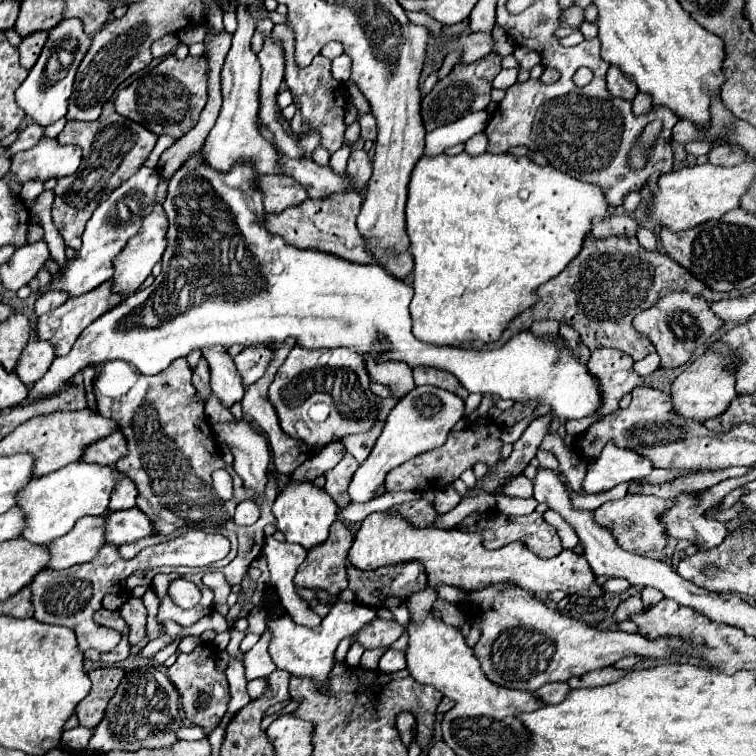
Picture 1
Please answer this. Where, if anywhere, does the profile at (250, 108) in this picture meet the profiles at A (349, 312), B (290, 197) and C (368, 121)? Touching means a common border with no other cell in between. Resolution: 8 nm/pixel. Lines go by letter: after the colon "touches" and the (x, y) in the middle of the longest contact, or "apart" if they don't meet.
A: touches (231, 166)
B: touches (271, 173)
C: apart

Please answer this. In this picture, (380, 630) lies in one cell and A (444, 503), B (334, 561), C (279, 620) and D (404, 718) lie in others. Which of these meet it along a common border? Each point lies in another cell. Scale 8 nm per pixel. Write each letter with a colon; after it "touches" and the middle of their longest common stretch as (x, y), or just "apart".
A: apart
B: apart
C: touches (365, 624)
D: apart

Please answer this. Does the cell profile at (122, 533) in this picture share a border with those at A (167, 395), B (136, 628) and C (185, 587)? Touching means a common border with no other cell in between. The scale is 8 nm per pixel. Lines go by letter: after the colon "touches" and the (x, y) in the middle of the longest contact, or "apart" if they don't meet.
A: touches (148, 516)
B: apart
C: apart

